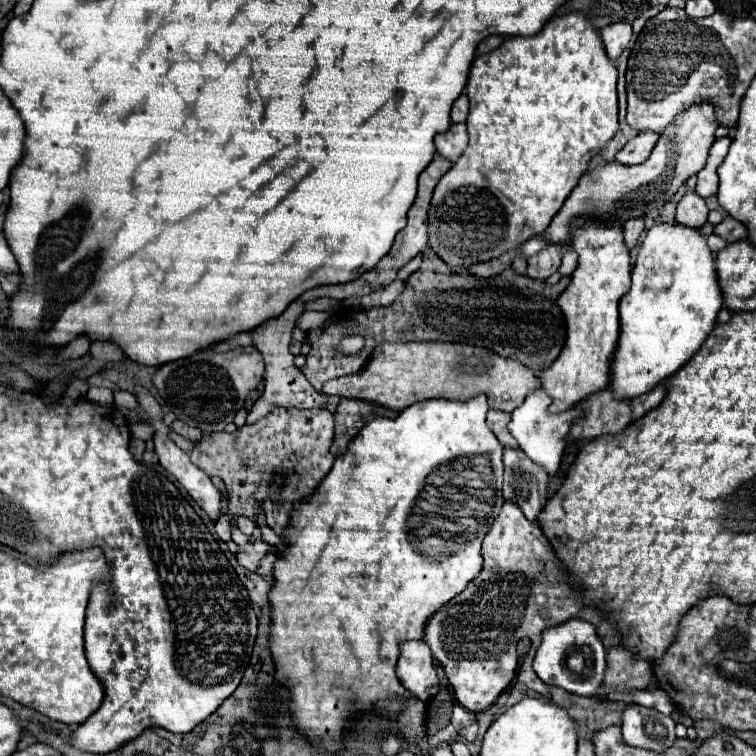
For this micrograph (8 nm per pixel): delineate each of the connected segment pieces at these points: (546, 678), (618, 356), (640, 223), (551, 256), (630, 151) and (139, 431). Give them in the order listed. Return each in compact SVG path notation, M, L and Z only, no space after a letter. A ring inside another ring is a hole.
M572 617L564 623L542 631L542 643L534 657L534 671L544 683L566 689L582 697L598 697L606 675L606 649L596 633L596 627L584 619ZM566 653L570 653L566 657Z
M658 223L652 229L648 229L642 245L638 245L638 257L636 257L636 265L632 269L632 285L628 289L628 293L620 299L620 341L618 341L618 353L614 353L614 381L610 381L610 385L614 385L614 389L618 389L618 393L622 393L622 397L636 397L642 395L646 391L650 391L652 385L658 385L658 381L664 381L666 377L674 375L702 345L702 341L706 341L706 337L710 335L710 331L716 325L716 317L718 311L722 309L722 289L718 283L718 271L716 271L716 255L710 251L708 243L706 243L706 235L702 235L700 229L690 229L688 225L680 225L680 223Z
M630 219L630 221L624 225L624 243L626 243L628 249L636 247L638 237L640 237L642 231L644 231L644 219Z
M548 245L528 259L526 275L532 277L532 279L542 279L544 281L552 273L556 273L558 267L560 267L560 253L554 245Z
M642 131L638 133L634 139L630 139L622 151L616 153L616 161L618 163L624 163L624 165L638 165L638 163L644 163L654 145L658 143L660 135L658 133L650 133L650 131Z
M146 423L132 424L130 429L131 429L131 436L133 438L142 439L144 441L151 439L154 435L153 427L150 425L146 425Z

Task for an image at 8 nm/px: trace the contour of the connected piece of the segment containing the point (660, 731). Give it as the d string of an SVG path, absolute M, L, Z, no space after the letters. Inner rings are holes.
M630 703L622 711L622 735L632 747L666 751L676 739L674 725L672 717L636 703Z

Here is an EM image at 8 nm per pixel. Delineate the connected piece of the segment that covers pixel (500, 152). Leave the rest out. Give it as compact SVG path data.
M584 13L550 19L534 37L508 37L500 47L472 63L466 95L470 99L470 143L438 181L428 213L430 247L452 267L494 259L550 225L570 191L588 171L588 163L618 131L618 69L608 59L600 31Z

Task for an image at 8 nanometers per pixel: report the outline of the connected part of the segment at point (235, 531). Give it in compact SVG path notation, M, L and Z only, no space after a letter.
M231 525L231 538L238 543L240 551L238 551L238 563L248 569L248 571L256 571L260 559L268 553L268 551L276 551L276 547L272 547L270 543L266 543L264 539L256 539L254 543L248 541L248 537L243 535L236 525Z

